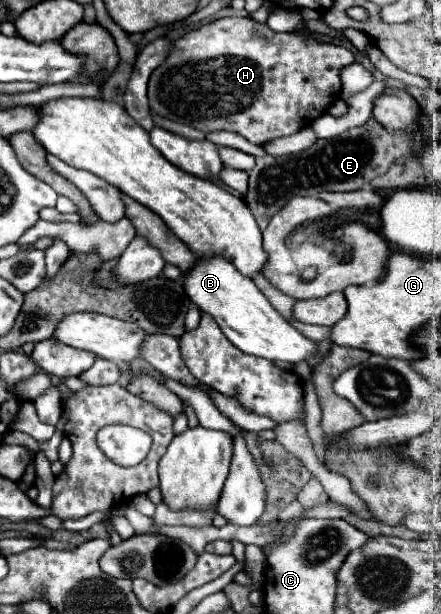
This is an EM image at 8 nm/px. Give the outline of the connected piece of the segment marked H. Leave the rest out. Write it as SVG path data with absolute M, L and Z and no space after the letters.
M249 16L247 18L219 18L219 20L213 20L205 26L199 26L197 30L189 30L187 34L183 34L181 38L177 38L173 42L173 48L171 52L167 54L165 62L161 66L157 66L149 78L149 108L153 114L161 116L161 118L167 118L167 120L175 120L175 122L183 122L183 124L189 124L193 128L199 128L203 132L215 132L215 130L231 130L231 132L237 132L241 136L245 136L249 142L253 144L259 144L263 146L265 142L269 140L275 140L275 138L281 138L281 136L289 136L289 134L295 134L297 130L305 128L307 124L311 124L315 118L319 118L321 114L325 114L325 110L339 98L339 92L341 92L341 80L339 80L339 72L343 66L355 62L355 56L353 52L349 52L347 48L343 46L335 46L335 44L323 44L323 42L317 42L313 36L301 36L297 32L287 32L287 34L279 34L279 32L273 32L271 28L267 28L267 24L259 24L255 20L251 20Z

